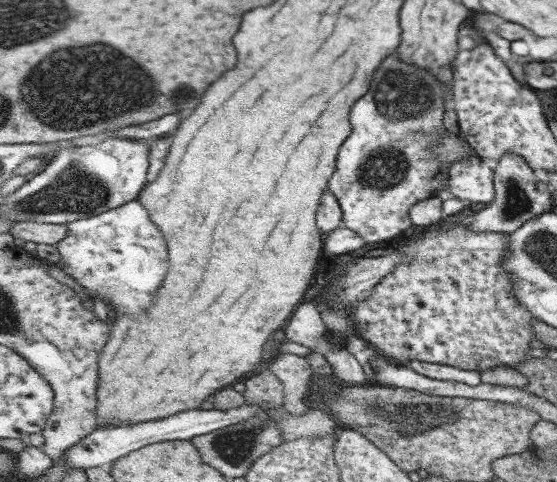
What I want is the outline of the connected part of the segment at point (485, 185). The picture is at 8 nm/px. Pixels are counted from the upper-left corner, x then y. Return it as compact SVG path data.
M475 154L452 162L447 168L443 197L488 204L493 199L493 171Z

